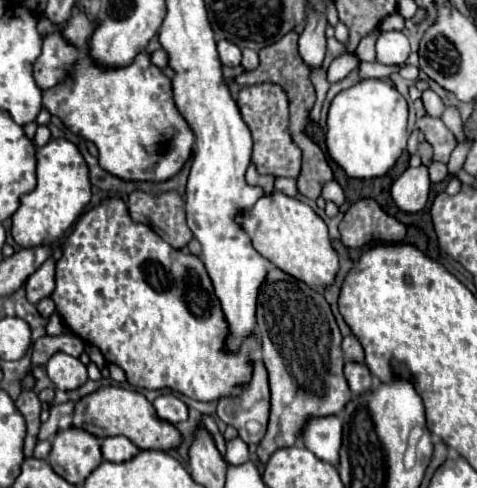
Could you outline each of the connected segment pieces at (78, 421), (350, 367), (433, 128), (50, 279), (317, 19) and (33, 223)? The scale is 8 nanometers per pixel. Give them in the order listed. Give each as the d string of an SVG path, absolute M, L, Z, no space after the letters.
M120 386L98 388L96 392L80 398L74 408L74 422L72 424L76 428L88 430L96 438L126 436L140 450L172 450L172 448L178 448L182 442L178 428L174 424L170 424L168 420L158 418L152 402L148 402L144 394L134 392L134 390L126 390Z
M346 362L344 374L346 374L348 386L354 394L368 394L372 390L372 376L370 376L370 370L364 364Z
M422 116L416 120L416 126L424 134L424 138L430 142L434 148L434 160L448 162L452 150L456 148L456 138L454 134L446 128L442 118L432 118L432 116Z
M48 258L28 280L26 280L26 296L28 302L38 304L42 298L50 296L54 290L54 260Z
M316 4L316 12L312 12L312 6L306 14L306 28L300 34L298 46L300 46L300 56L304 60L304 64L310 70L322 68L324 62L324 54L326 54L326 36L324 36L324 28L326 28L326 14L324 14L324 6Z
M66 138L50 140L46 146L36 150L38 164L38 186L32 194L20 198L20 208L12 216L12 238L22 248L52 246L58 244L64 234L76 224L84 208L92 198L92 182L84 156L78 146Z

